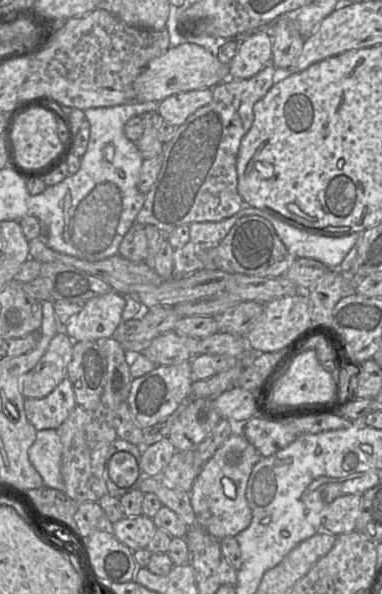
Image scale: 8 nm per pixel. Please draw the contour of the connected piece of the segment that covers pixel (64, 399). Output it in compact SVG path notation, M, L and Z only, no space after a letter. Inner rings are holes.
M67 377L46 397L25 398L24 402L26 417L37 431L57 430L76 406L75 393Z

